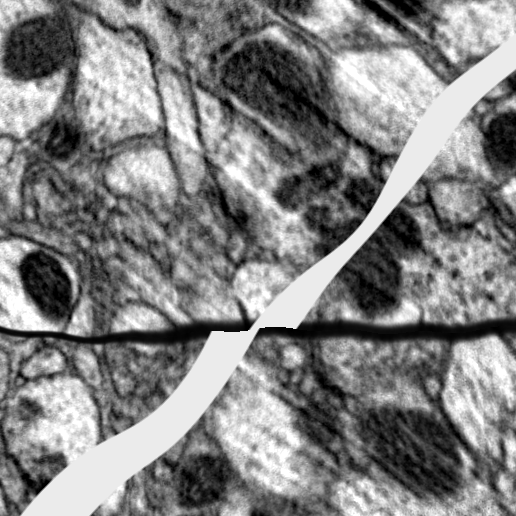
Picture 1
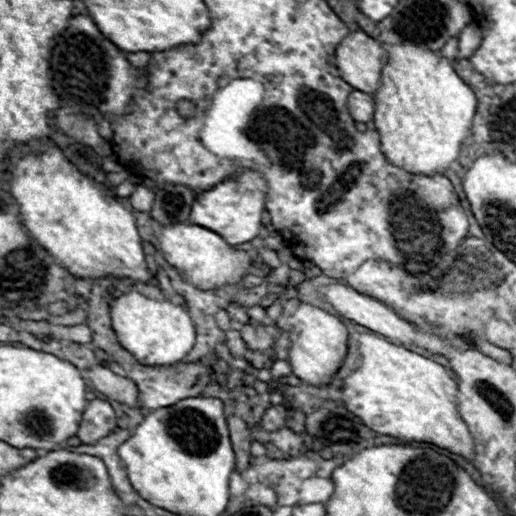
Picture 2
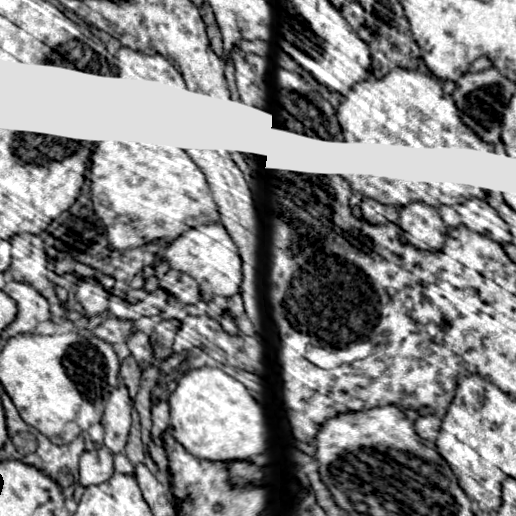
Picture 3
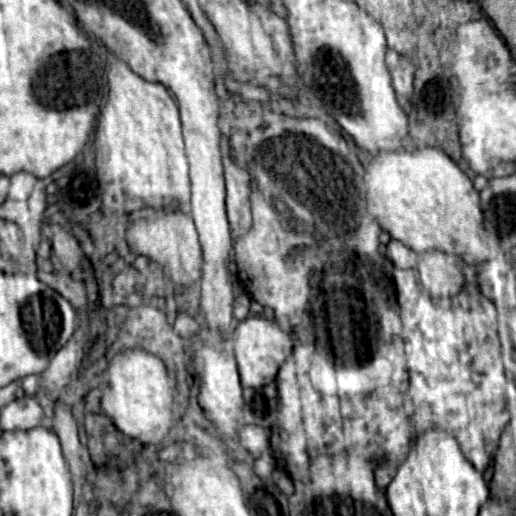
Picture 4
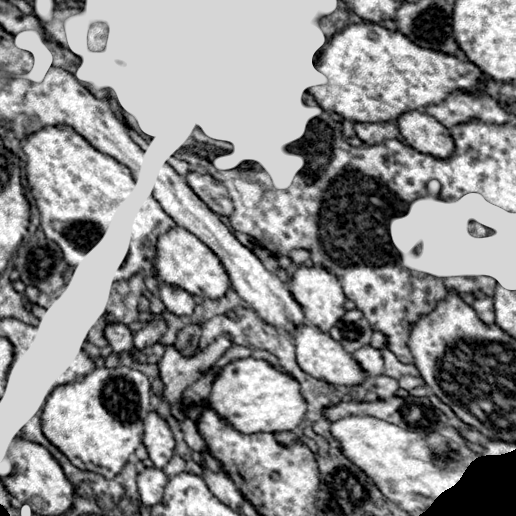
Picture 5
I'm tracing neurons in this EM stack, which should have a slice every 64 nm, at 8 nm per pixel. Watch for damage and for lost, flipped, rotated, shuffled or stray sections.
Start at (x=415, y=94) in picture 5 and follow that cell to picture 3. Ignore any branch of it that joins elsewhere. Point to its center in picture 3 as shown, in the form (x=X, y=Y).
(x=400, y=122)

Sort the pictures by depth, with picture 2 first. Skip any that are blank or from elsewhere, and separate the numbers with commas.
2, 1, 4, 3, 5

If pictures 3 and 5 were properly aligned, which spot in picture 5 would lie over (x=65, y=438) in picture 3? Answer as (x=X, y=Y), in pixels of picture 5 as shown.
(x=117, y=468)

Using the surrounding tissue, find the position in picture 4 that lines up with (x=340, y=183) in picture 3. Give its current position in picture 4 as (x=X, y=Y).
(x=371, y=219)

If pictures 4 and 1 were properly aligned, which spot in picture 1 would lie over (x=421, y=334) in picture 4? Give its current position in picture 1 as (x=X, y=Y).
(x=443, y=269)

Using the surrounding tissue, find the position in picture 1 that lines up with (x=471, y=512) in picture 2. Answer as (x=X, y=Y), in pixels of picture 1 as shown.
(x=15, y=0)

